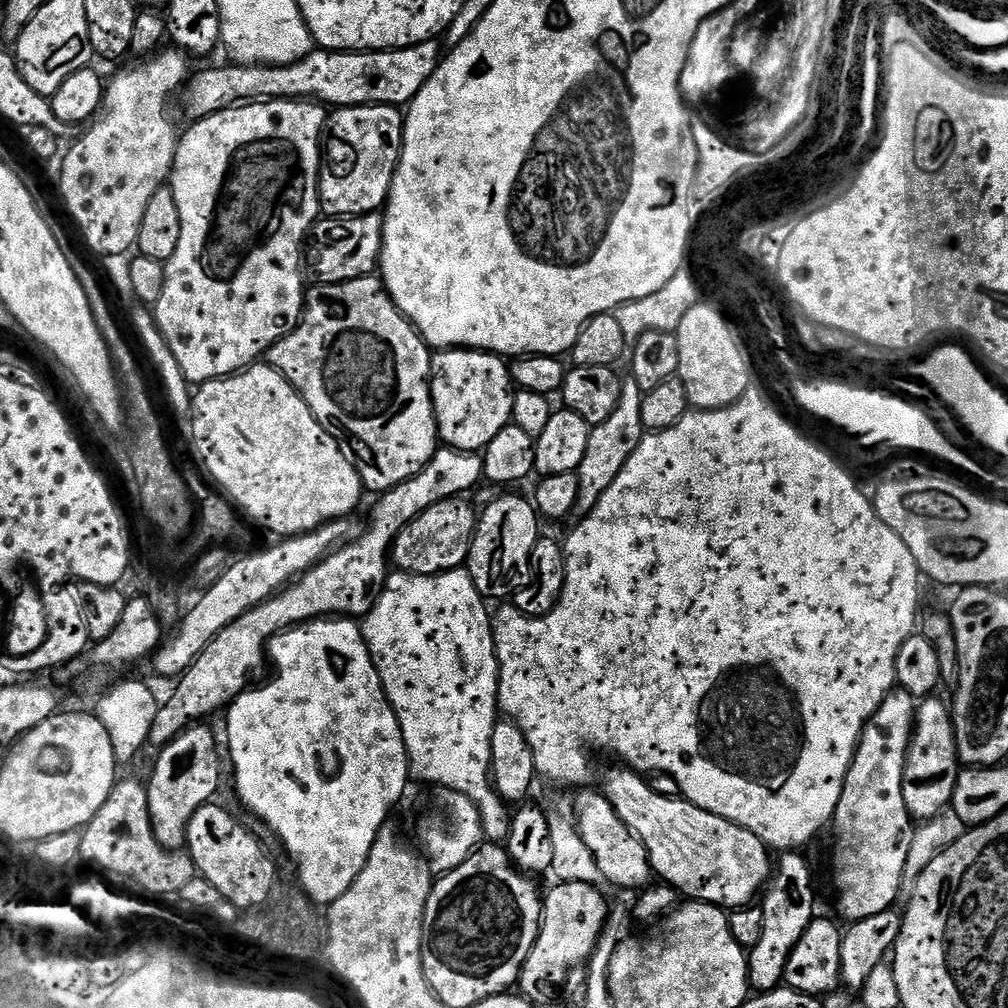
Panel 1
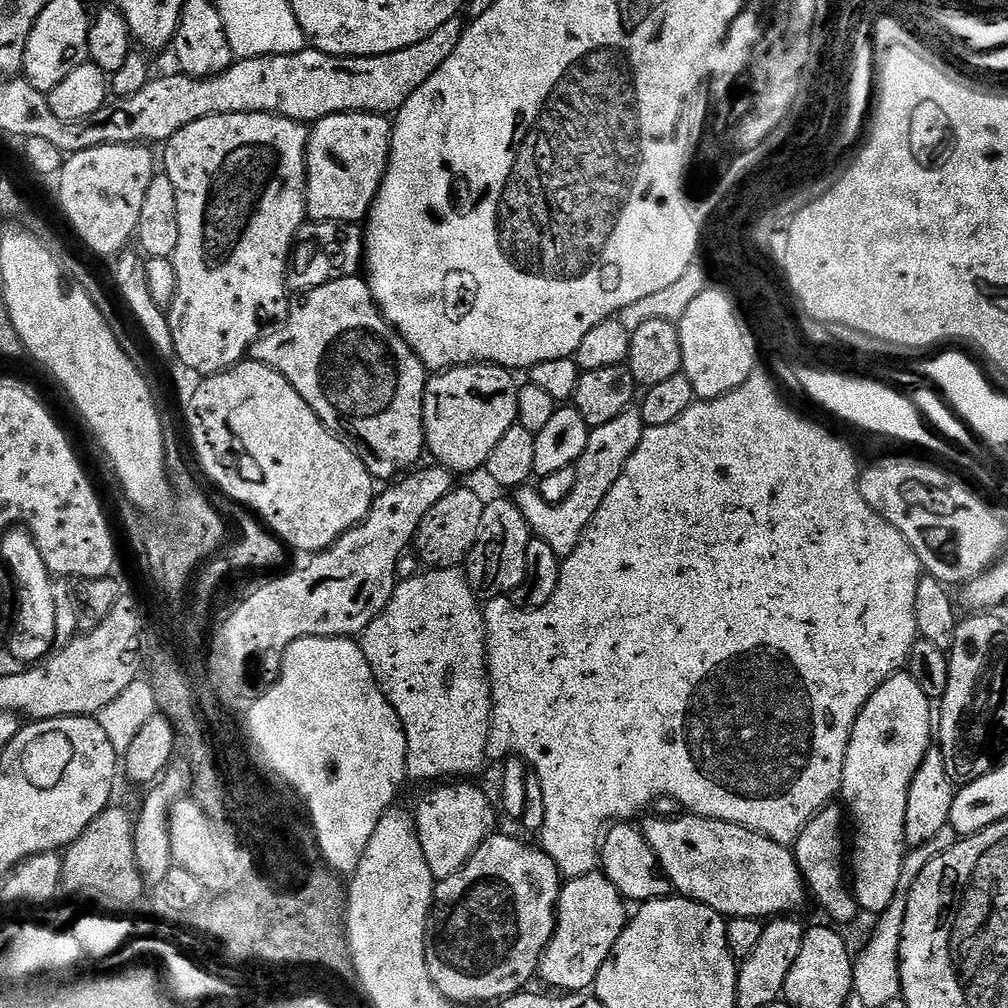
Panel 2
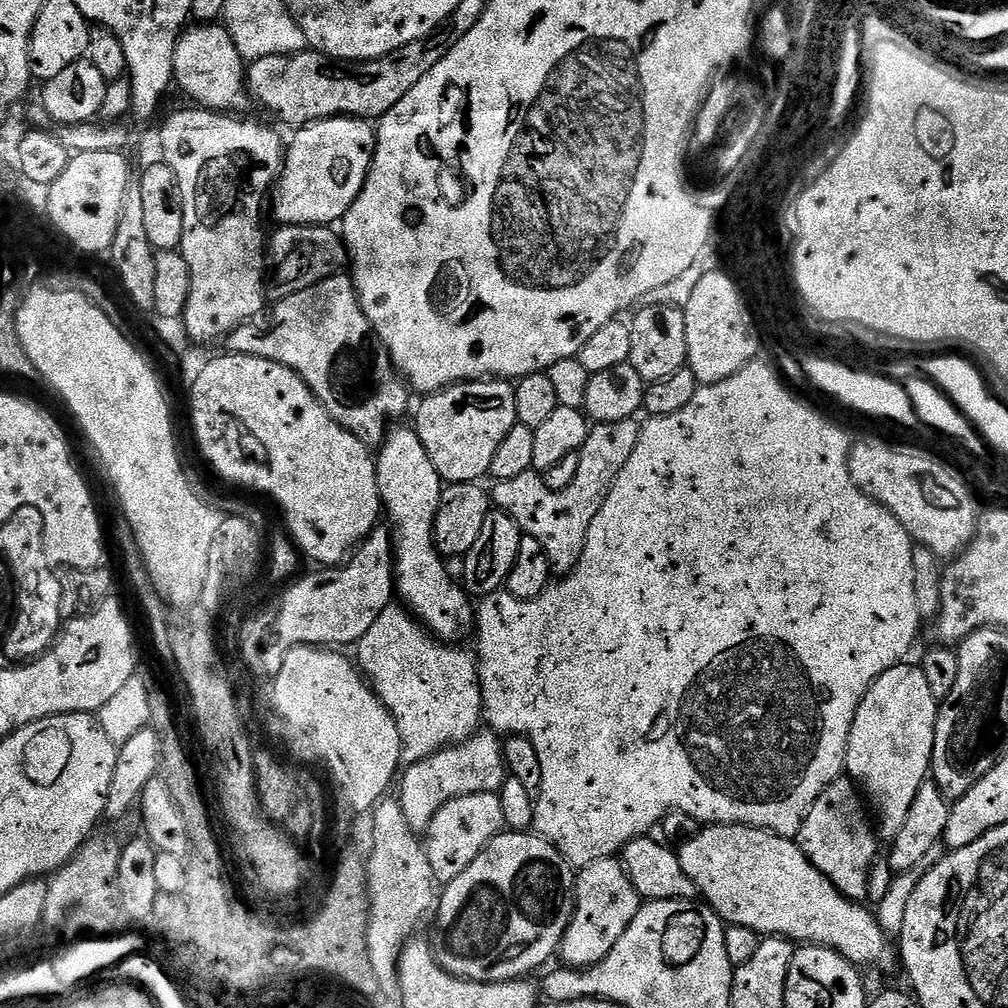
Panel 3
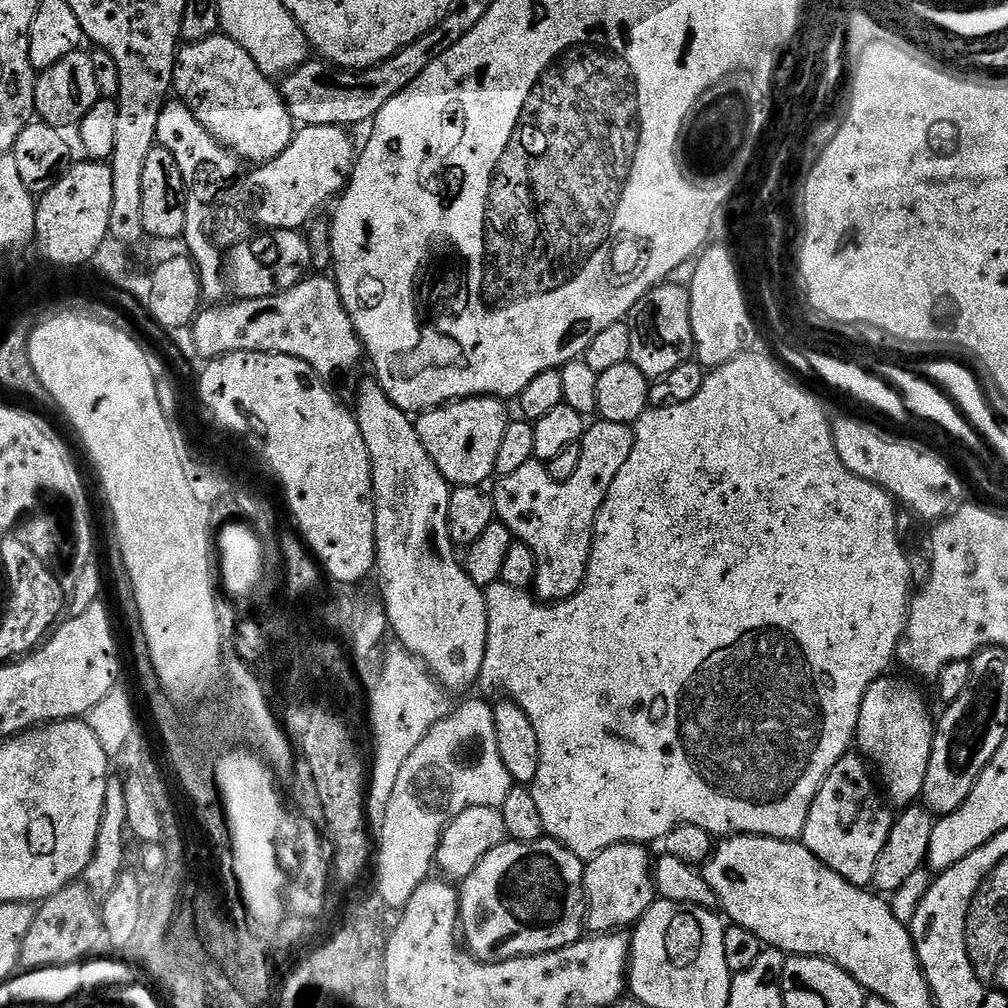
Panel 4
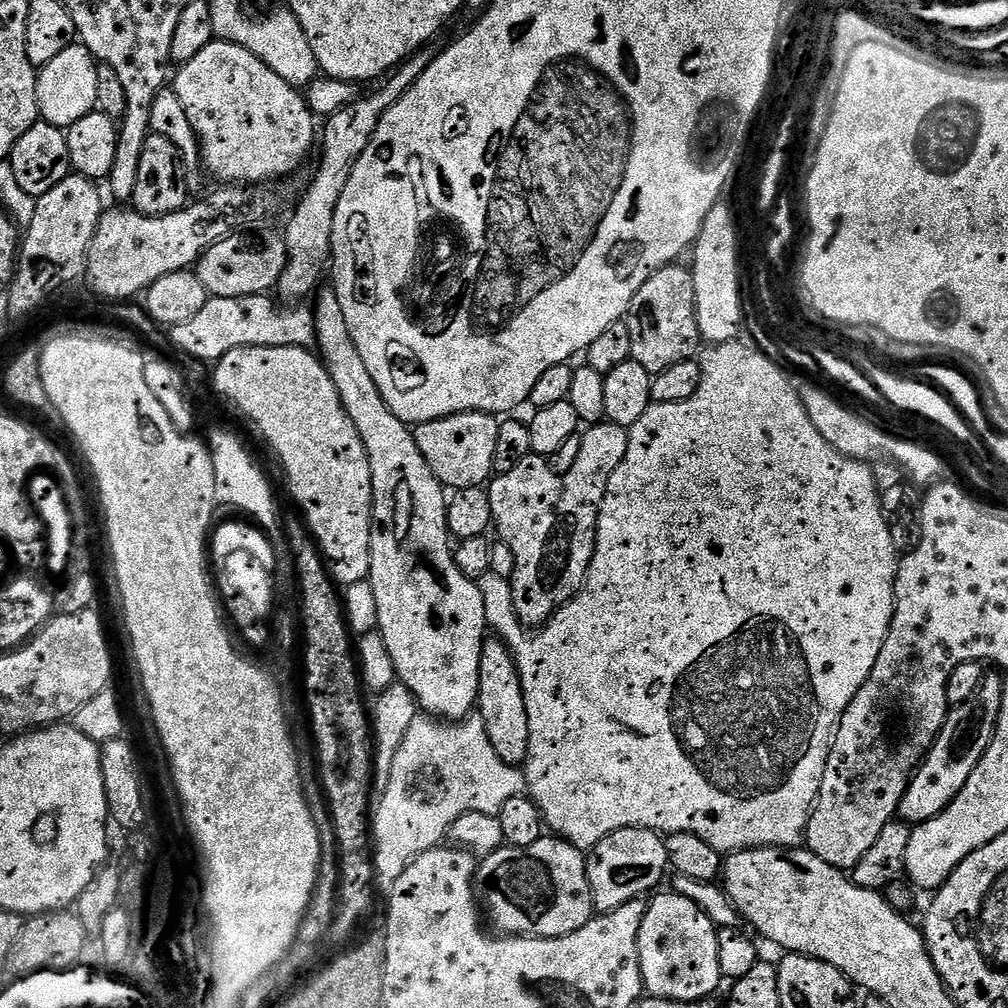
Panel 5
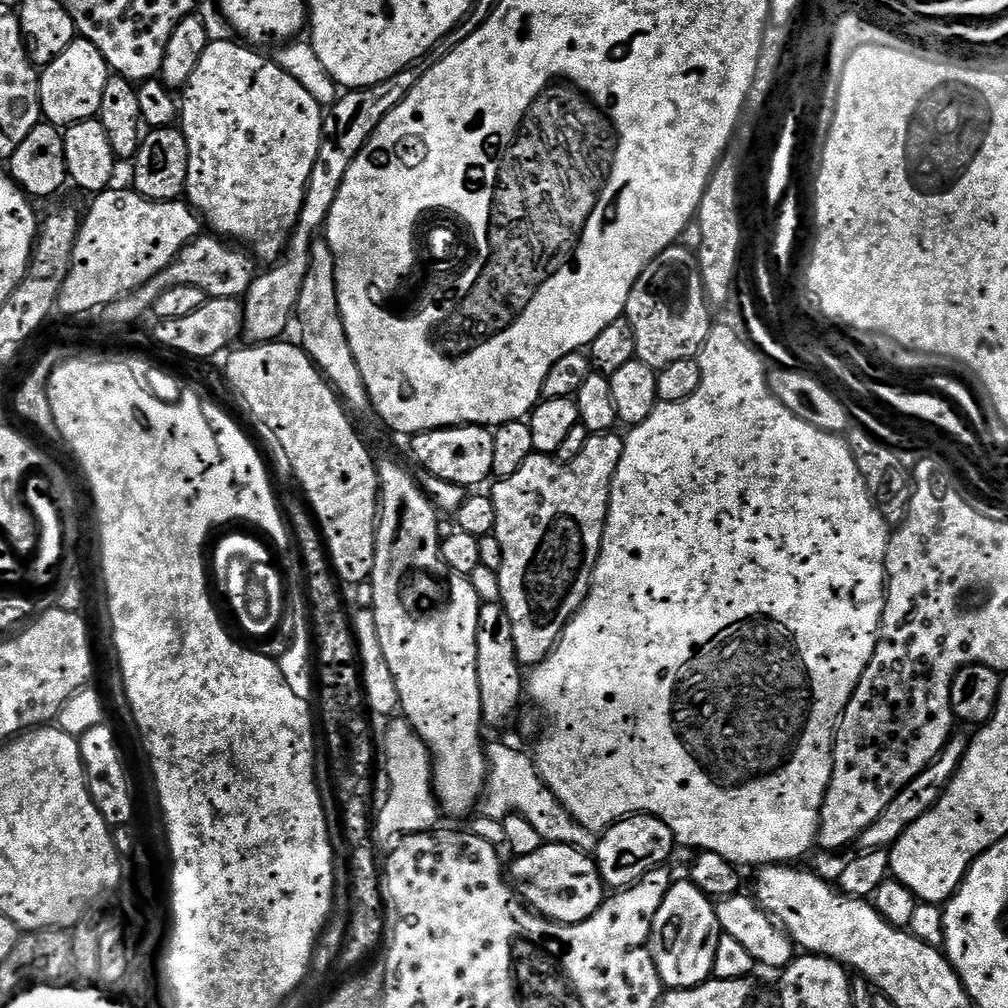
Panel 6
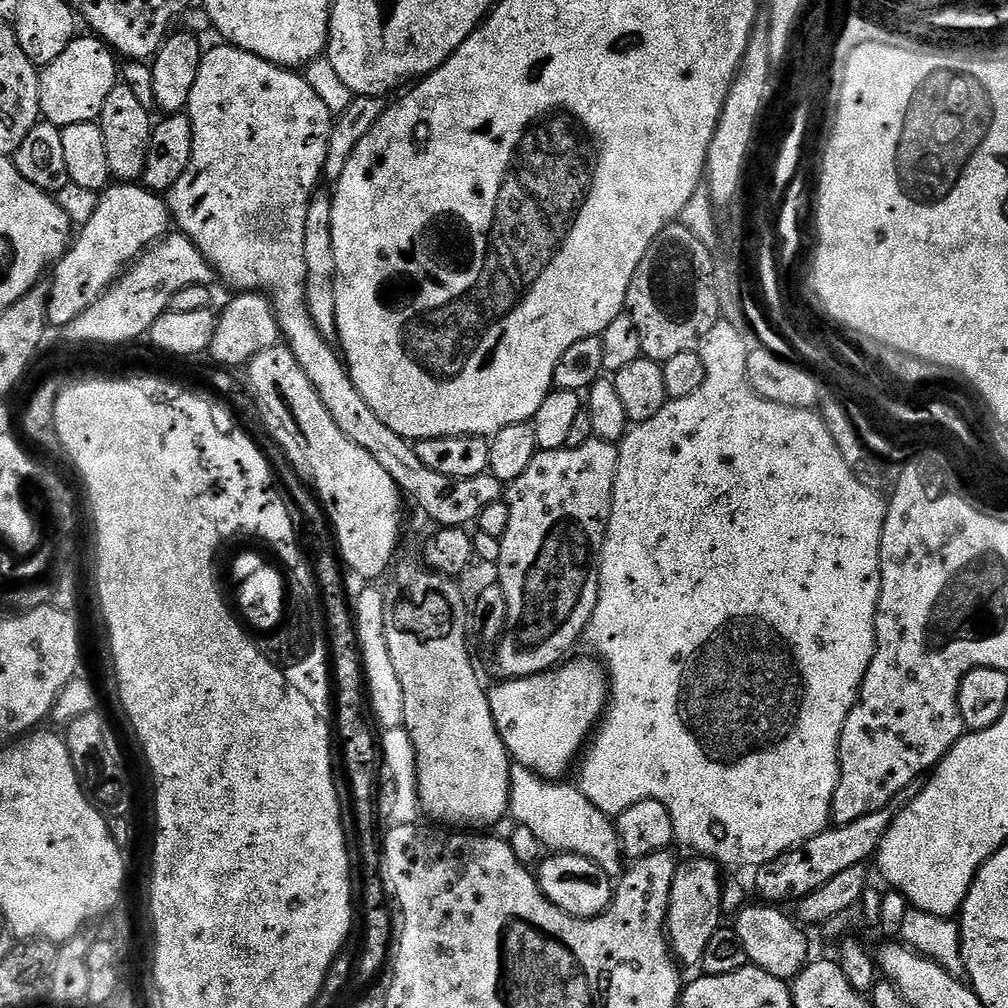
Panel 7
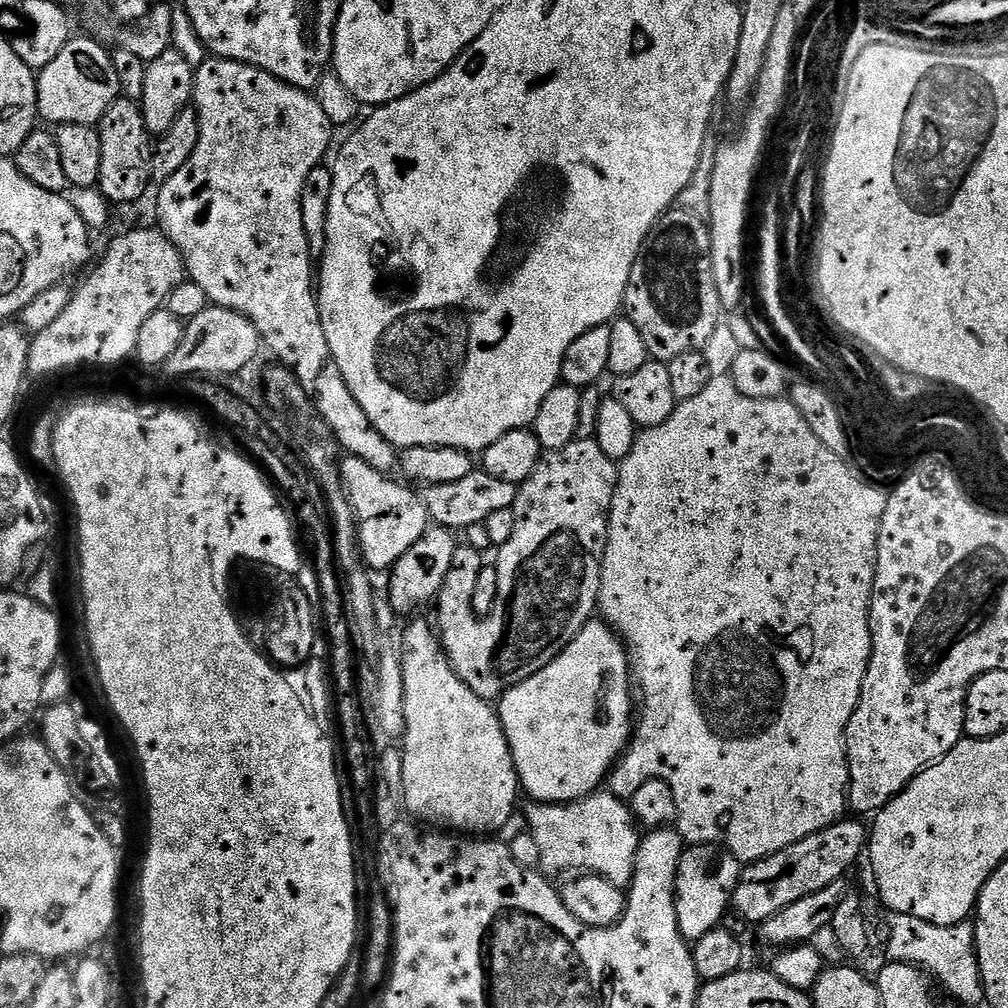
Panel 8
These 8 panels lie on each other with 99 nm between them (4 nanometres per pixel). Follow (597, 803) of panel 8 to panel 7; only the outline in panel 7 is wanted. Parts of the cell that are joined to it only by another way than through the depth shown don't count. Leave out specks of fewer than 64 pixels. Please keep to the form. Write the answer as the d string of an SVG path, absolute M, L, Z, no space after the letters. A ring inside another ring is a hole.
M513 767L512 793L508 799L510 816L504 817L496 824L495 835L500 840L510 842L518 827L531 830L534 838L538 838L538 842L545 849L556 854L572 852L575 856L584 856L599 864L609 876L619 877L622 872L622 853L613 817L598 810L594 802L590 802L581 794L579 787L572 785L571 788L564 783L568 782L549 782L528 768Z

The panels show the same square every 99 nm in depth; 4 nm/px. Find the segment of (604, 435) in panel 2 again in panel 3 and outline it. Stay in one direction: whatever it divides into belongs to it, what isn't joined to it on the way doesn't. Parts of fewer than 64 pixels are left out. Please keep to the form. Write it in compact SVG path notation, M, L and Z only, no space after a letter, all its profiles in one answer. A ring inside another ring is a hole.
M636 418L605 424L593 423L589 427L586 442L579 450L578 474L574 474L574 482L570 482L566 490L550 490L543 475L535 470L518 474L518 478L495 481L491 485L490 499L493 505L507 516L514 517L523 535L538 538L538 542L546 546L553 573L571 572L582 558L590 522L594 522L594 514L602 510L602 502L606 502L610 486L614 486L614 478L618 478L618 470L622 470L630 454L634 454L640 426L641 421Z

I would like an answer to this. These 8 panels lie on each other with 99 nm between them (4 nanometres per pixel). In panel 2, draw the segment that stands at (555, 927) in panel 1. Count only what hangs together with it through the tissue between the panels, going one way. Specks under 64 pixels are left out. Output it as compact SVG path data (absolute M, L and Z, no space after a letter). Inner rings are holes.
M597 870L582 878L568 880L560 890L560 902L556 907L556 929L540 959L539 979L544 979L552 987L549 989L560 994L588 992L595 985L598 970L602 970L622 930L628 925L630 908L628 912L627 907L629 908L629 905L624 896L614 886L614 882L610 882L610 878L604 875L603 871Z

